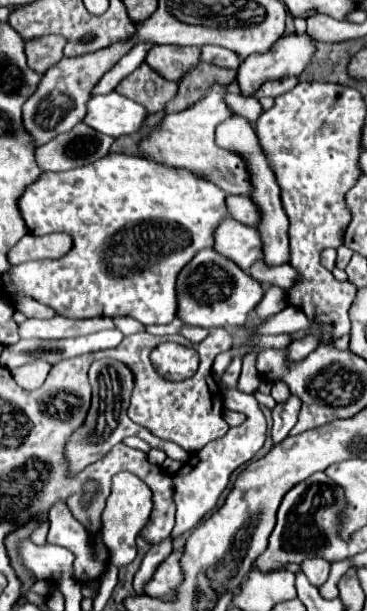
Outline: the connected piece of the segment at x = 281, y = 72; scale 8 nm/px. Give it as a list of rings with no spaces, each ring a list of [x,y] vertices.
[[[287,35],[281,37],[271,51],[261,53],[261,55],[249,55],[247,59],[241,61],[237,69],[237,83],[241,87],[243,97],[253,97],[255,91],[269,79],[281,79],[281,77],[295,77],[299,75],[305,65],[309,63],[311,55],[315,53],[315,41],[309,39],[309,35]]]

